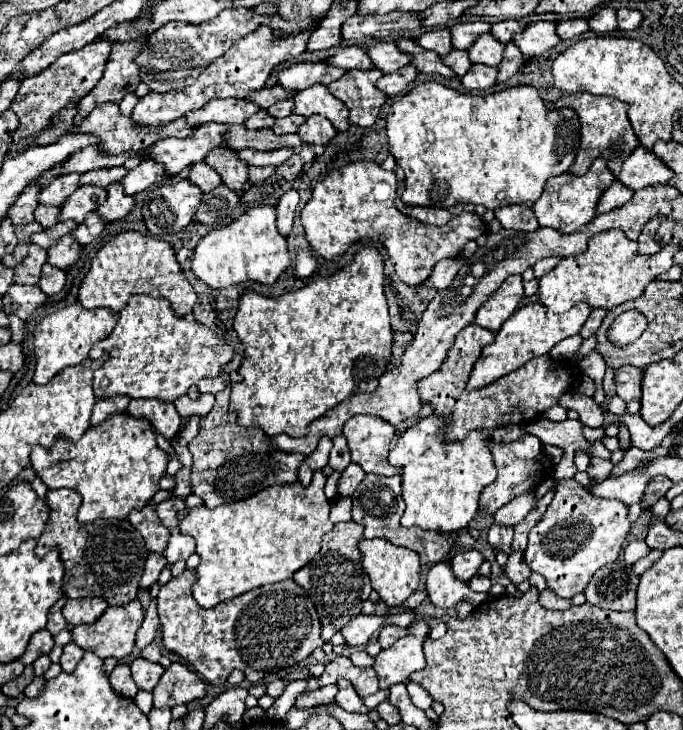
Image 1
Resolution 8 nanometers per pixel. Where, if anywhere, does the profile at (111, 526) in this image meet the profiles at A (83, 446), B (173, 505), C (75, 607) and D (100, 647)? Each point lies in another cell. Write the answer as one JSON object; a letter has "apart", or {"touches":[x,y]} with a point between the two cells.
{"A":{"touches":[80,506]},"B":"apart","C":{"touches":[90,597]},"D":{"touches":[122,605]}}

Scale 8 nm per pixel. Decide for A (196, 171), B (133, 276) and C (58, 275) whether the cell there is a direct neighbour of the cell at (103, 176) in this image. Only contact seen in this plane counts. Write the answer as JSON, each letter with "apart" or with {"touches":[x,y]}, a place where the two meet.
{"A":"apart","B":"apart","C":"apart"}

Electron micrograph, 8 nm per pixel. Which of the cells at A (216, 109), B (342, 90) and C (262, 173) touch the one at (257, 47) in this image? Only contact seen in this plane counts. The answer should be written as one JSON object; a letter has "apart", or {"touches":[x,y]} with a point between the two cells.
{"A":{"touches":[214,98]},"B":"apart","C":"apart"}

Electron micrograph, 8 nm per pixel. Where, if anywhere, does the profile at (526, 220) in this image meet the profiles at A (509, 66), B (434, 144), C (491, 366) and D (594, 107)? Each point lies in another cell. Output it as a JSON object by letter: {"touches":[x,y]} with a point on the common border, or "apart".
{"A":"apart","B":{"touches":[512,205]},"C":"apart","D":"apart"}

